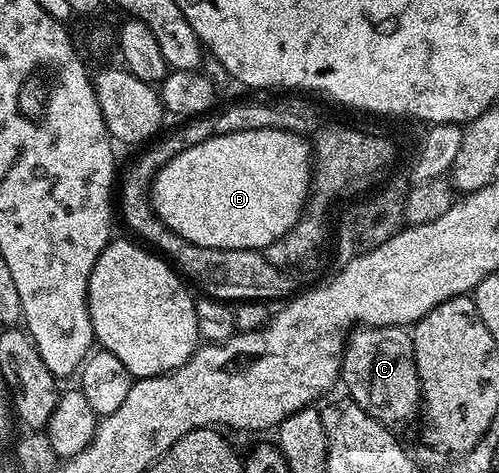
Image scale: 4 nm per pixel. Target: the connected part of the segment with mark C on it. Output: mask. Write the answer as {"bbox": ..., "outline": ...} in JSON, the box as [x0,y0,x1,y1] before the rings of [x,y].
{"bbox":[340,325,423,427],"outline":[[[374,325],[358,327],[349,334],[345,343],[345,353],[341,357],[340,384],[345,384],[348,400],[354,401],[367,415],[371,415],[386,427],[405,425],[416,413],[423,409],[421,400],[421,380],[415,363],[413,339],[408,328],[399,325]]]}

